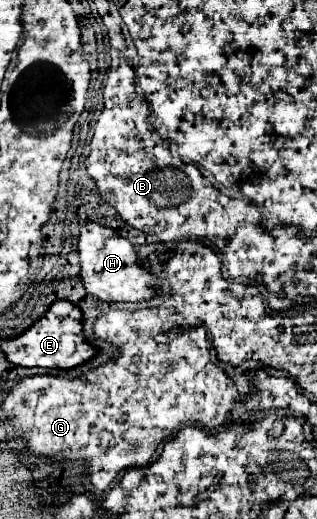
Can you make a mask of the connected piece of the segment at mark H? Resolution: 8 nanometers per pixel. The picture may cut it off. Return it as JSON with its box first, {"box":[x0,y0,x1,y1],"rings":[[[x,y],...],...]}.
{"box":[78,223,156,301],"rings":[[[86,223],[78,235],[78,257],[80,279],[86,291],[100,301],[144,301],[156,293],[156,277],[148,271],[142,271],[134,245],[116,235],[110,227]]]}

